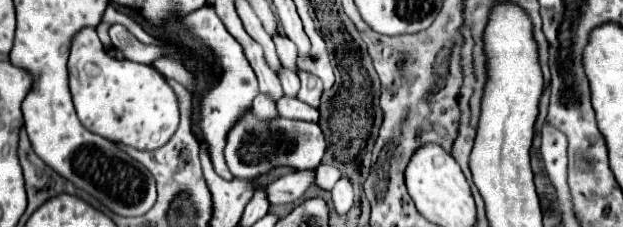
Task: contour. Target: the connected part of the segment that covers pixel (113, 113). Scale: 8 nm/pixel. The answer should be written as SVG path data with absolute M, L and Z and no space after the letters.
M83 27L83 31L75 33L69 71L69 87L77 117L91 133L139 151L155 151L175 135L179 127L179 103L165 77L151 65L109 57L95 29Z

